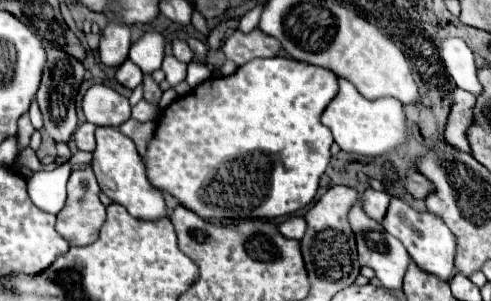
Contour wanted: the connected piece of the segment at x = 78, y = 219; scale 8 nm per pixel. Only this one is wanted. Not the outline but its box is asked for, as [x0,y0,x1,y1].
[56,166,106,246]

